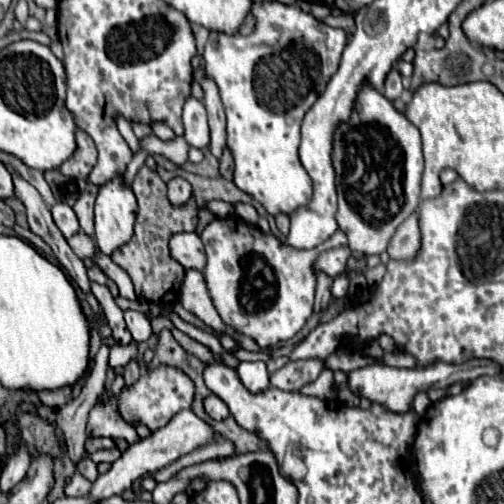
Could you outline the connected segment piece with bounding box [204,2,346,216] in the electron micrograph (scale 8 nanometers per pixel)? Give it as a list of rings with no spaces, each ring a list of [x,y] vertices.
[[[254,2],[252,14],[256,16],[256,30],[250,36],[210,32],[210,40],[204,52],[204,68],[206,76],[216,82],[224,104],[228,134],[226,146],[234,156],[234,184],[258,200],[268,214],[290,216],[310,202],[314,190],[310,176],[306,176],[306,170],[298,160],[300,124],[304,114],[318,98],[316,84],[328,84],[330,76],[338,70],[342,50],[346,46],[346,34],[342,28],[330,28],[316,20],[312,14],[280,2]]]

